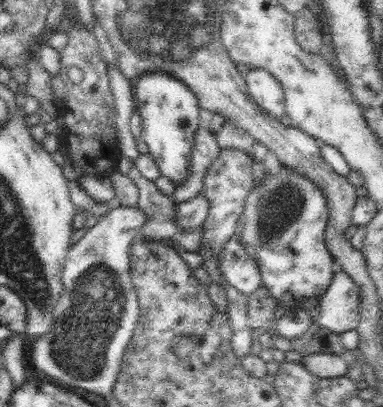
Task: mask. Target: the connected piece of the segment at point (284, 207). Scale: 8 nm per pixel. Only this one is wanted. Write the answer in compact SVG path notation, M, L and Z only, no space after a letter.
M283 164L283 169L276 175L268 172L265 182L257 186L248 198L247 214L243 222L246 229L242 231L242 242L248 252L258 260L263 273L265 286L278 299L290 293L296 299L302 297L321 297L325 294L332 281L332 255L328 251L326 233L328 221L327 196L315 180L308 179L296 168Z

